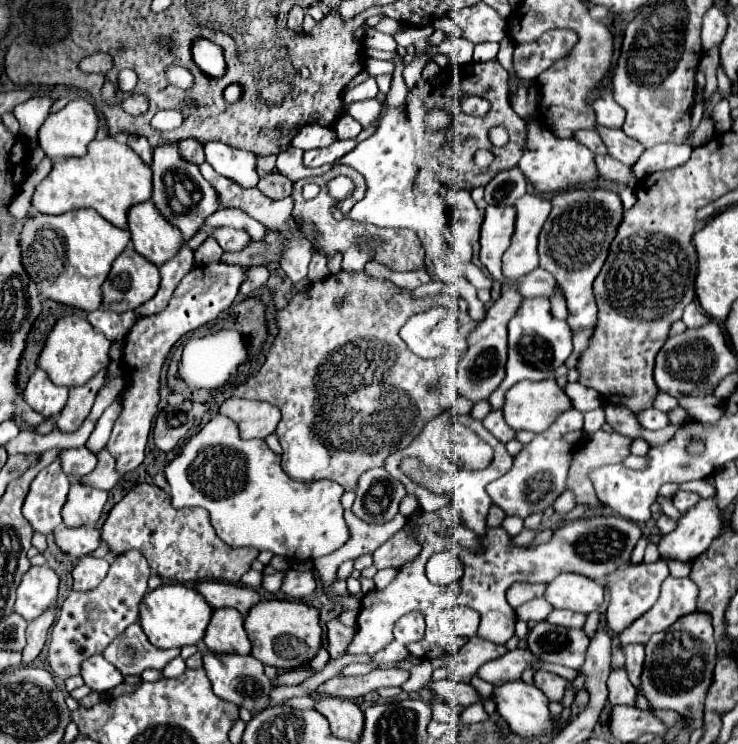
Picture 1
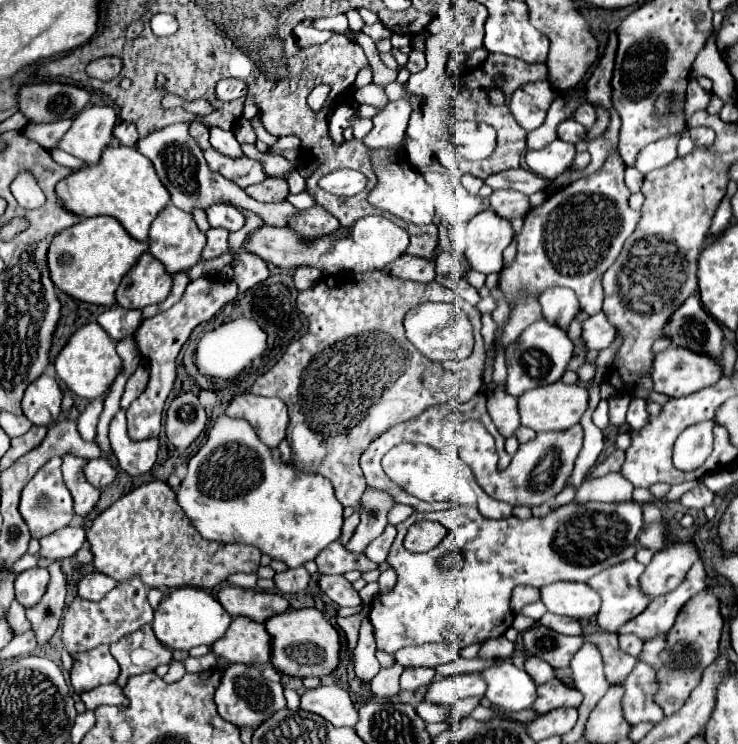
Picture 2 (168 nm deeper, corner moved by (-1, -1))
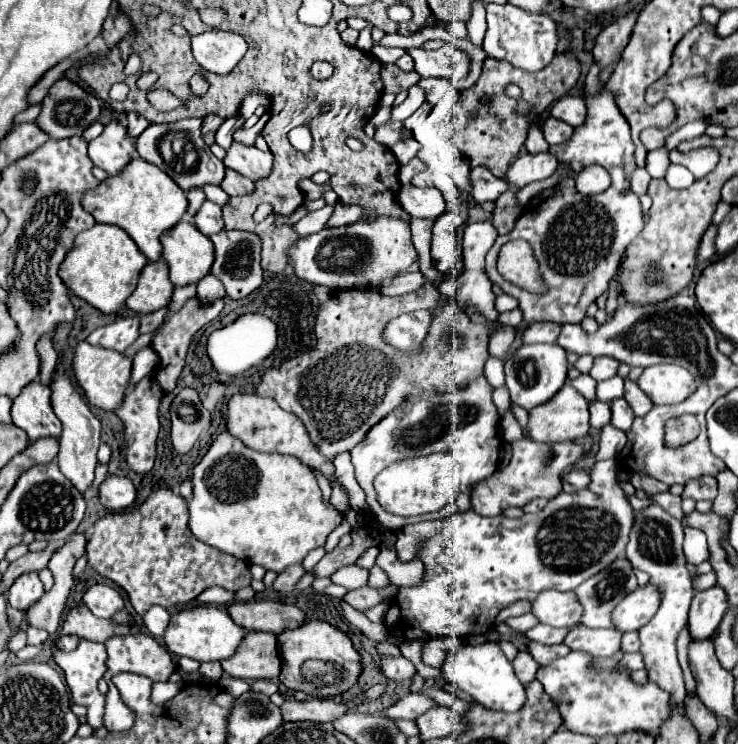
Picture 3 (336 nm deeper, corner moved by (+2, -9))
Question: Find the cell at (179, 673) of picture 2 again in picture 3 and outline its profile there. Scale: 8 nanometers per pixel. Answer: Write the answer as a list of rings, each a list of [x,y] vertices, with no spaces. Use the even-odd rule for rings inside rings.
[[[156,682],[152,688],[152,702],[162,706],[180,690],[180,682]]]

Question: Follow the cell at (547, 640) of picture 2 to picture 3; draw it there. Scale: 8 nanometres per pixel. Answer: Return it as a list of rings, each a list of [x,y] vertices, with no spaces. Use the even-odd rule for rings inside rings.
[[[530,642],[530,644],[528,644],[528,652],[534,656],[534,660],[536,660],[540,666],[548,666],[548,664],[552,664],[552,662],[558,660],[558,658],[568,656],[568,654],[570,654],[570,648],[568,648],[566,644],[548,646],[548,644]]]

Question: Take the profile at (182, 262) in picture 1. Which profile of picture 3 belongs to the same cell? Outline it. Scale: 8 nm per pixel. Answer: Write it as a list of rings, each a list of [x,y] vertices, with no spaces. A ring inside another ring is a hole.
[[[168,306],[158,310],[158,312],[152,312],[152,314],[144,314],[140,316],[140,334],[148,334],[148,332],[154,332],[166,318],[168,314]]]

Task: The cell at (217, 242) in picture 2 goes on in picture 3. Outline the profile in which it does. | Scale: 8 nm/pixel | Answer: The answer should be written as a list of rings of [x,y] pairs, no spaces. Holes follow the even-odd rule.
[[[224,230],[220,234],[210,236],[214,244],[214,264],[212,264],[212,274],[216,274],[224,288],[226,296],[232,300],[246,298],[250,292],[260,288],[262,284],[262,266],[260,266],[260,238],[256,234],[248,232],[238,232],[238,230]]]

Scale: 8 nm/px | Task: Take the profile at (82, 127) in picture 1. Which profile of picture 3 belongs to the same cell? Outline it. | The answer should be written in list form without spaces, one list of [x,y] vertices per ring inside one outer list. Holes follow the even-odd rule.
[[[108,122],[102,134],[88,142],[88,158],[94,166],[116,176],[134,154],[134,140],[126,136],[126,128],[118,122]]]

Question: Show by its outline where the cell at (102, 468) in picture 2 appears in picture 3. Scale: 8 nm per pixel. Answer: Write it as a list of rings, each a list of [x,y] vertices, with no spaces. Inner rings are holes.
[[[108,474],[106,480],[98,488],[98,498],[108,510],[116,510],[118,512],[118,510],[130,508],[134,504],[136,488],[134,488],[134,484],[128,478],[116,476],[116,474]]]

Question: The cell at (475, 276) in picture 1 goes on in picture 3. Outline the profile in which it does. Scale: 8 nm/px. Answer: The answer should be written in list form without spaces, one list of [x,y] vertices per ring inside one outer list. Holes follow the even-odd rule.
[[[450,210],[444,212],[432,228],[432,264],[438,272],[448,274],[454,266],[454,262],[460,258],[460,240],[458,230],[464,224],[458,212]]]

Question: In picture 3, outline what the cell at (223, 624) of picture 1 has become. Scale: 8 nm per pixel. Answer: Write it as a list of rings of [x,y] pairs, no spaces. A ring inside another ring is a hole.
[[[250,630],[240,642],[238,650],[220,662],[224,672],[234,678],[256,680],[256,678],[278,678],[280,656],[276,648],[276,636],[268,632]]]

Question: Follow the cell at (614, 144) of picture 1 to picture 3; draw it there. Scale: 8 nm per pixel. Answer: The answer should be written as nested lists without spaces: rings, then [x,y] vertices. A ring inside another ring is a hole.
[[[564,96],[552,106],[550,114],[554,118],[558,118],[558,120],[562,120],[562,122],[566,122],[566,124],[576,128],[576,126],[584,124],[586,102],[584,102],[582,96]]]

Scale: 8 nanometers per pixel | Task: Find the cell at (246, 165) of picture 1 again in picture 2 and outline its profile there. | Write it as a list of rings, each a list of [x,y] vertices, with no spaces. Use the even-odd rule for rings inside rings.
[[[211,128],[211,146],[219,152],[223,152],[225,156],[231,158],[241,158],[241,144],[237,142],[235,134],[231,130],[221,130],[221,128]]]

